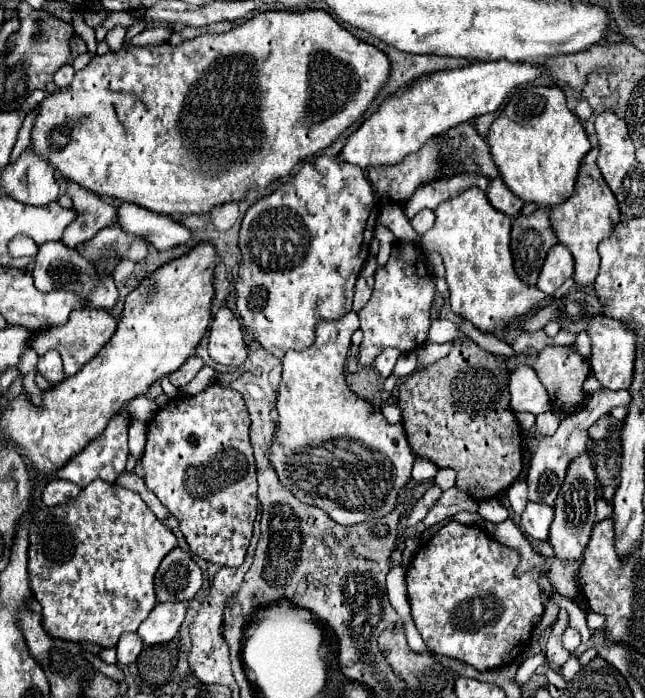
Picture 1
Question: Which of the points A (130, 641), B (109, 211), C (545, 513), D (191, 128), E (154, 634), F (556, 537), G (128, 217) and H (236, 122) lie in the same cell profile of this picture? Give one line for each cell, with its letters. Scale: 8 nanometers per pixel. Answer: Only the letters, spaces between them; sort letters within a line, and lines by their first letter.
A
B
C
D H
E
F
G

